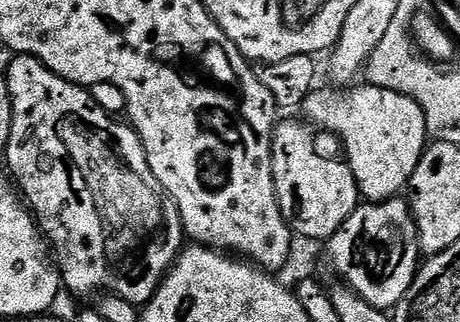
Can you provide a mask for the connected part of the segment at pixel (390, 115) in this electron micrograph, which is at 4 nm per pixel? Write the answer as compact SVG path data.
M352 85L347 89L332 89L336 91L313 90L304 103L302 111L303 114L308 114L307 122L309 124L315 125L317 128L319 128L318 126L325 127L326 130L333 131L340 138L348 167L354 173L356 184L360 187L360 194L365 200L395 199L403 192L400 191L403 187L405 190L411 184L414 169L424 156L424 148L430 139L428 123L424 120L420 106L410 97L381 87L360 86Z

